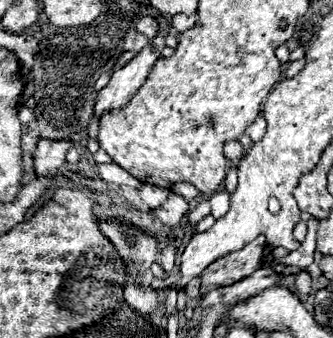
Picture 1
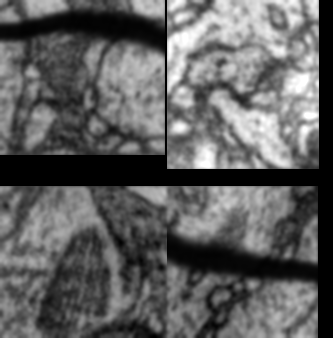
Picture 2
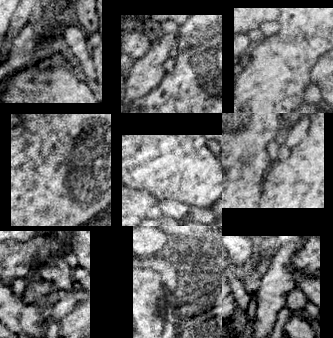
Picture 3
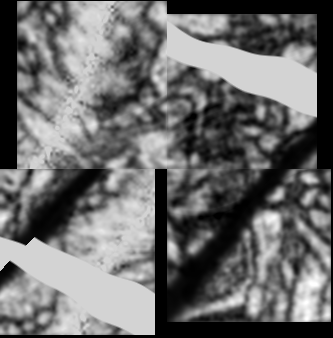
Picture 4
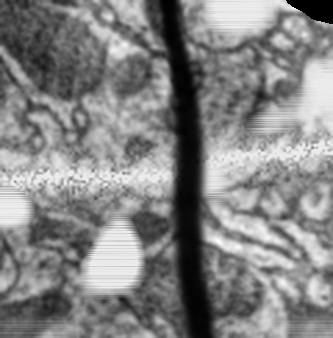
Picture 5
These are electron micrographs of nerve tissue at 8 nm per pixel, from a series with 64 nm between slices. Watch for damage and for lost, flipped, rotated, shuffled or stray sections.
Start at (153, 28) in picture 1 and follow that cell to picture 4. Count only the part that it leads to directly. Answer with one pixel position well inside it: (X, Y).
(296, 53)

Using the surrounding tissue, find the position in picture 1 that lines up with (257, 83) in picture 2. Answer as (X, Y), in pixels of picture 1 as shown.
(260, 266)

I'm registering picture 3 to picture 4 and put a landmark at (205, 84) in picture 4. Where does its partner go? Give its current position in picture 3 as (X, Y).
(177, 259)

